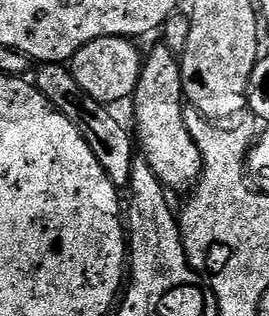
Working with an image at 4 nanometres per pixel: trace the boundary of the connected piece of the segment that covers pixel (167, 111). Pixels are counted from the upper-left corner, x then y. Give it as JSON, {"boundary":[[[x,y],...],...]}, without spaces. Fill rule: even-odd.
{"boundary":[[[164,43],[158,44],[152,54],[147,54],[146,60],[140,67],[140,78],[136,84],[134,102],[136,101],[136,129],[134,137],[138,142],[138,153],[143,161],[148,164],[150,171],[169,191],[175,189],[191,190],[200,179],[200,173],[204,169],[202,155],[190,135],[190,131],[184,122],[186,116],[186,98],[182,87],[182,71],[179,60],[174,59],[174,53]]]}

